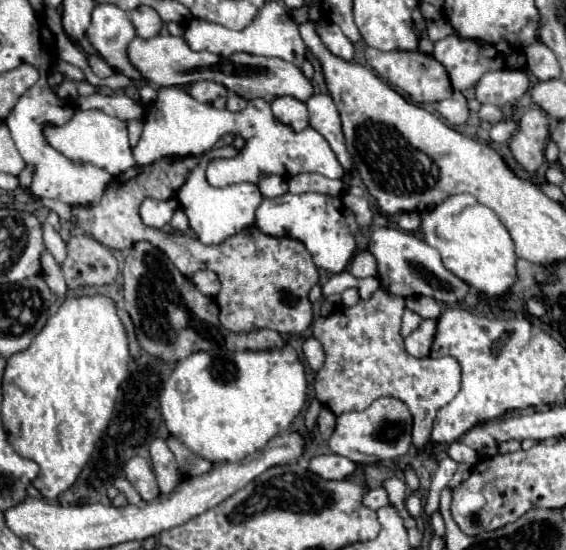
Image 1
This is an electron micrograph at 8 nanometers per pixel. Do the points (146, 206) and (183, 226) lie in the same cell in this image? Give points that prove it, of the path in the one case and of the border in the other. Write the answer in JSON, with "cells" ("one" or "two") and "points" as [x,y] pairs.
{"cells":"two","points":[[169,228],[173,214],[178,209],[181,208]]}

